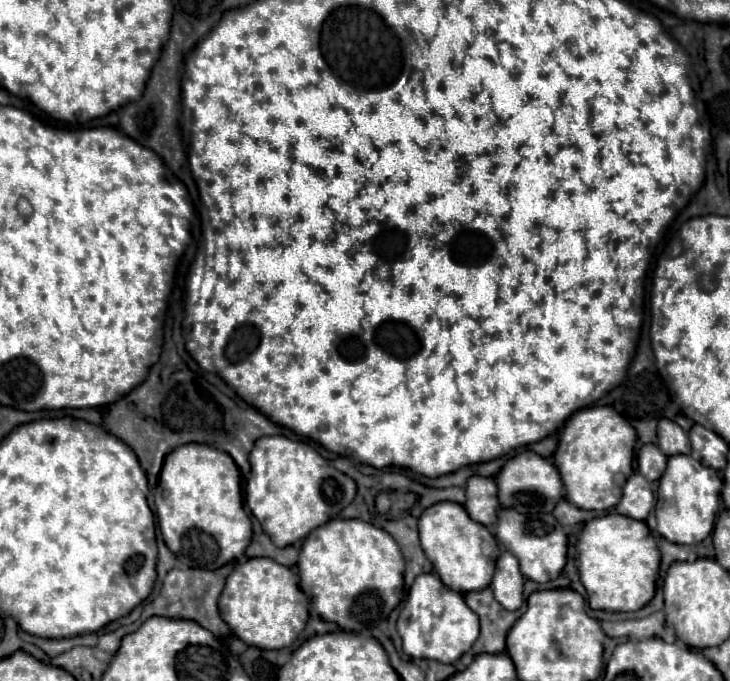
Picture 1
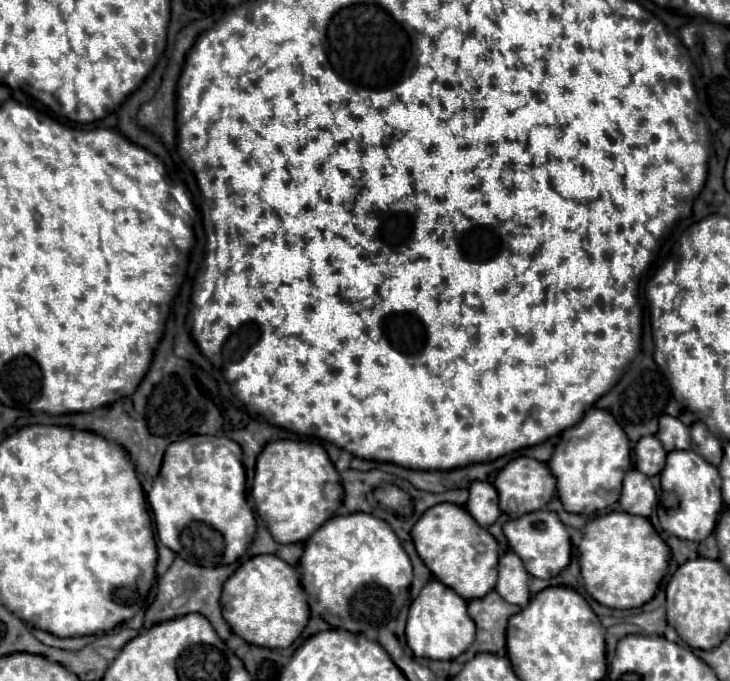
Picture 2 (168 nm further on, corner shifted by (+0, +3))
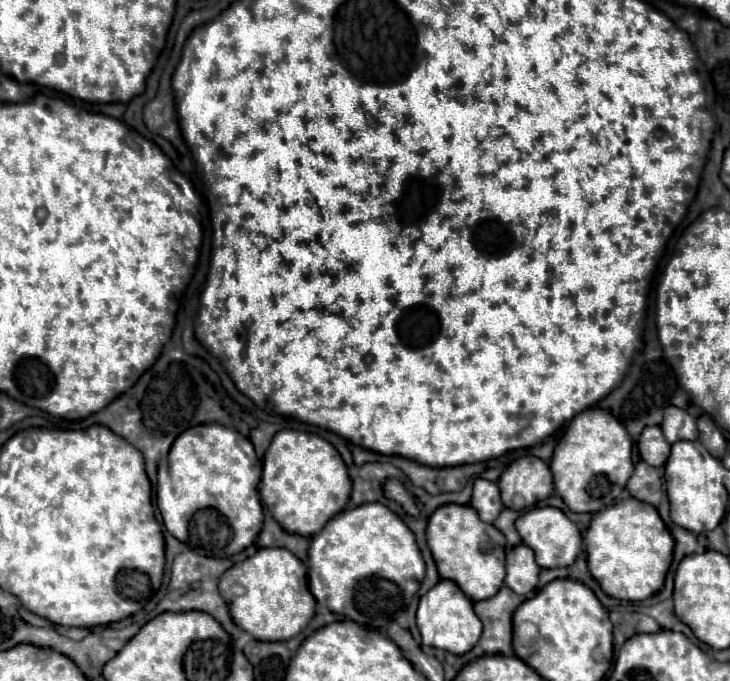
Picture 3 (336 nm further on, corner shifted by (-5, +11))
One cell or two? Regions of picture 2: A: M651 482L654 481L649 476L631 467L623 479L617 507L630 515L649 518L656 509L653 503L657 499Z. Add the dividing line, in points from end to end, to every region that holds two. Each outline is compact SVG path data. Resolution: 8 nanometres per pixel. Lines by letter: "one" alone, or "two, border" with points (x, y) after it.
A: one

